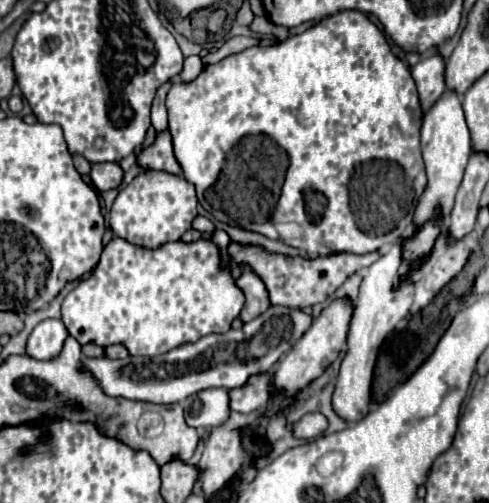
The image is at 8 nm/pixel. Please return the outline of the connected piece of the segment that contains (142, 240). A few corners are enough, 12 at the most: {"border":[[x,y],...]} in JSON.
{"border":[[142,171],[114,199],[110,227],[156,249],[192,227],[182,175]]}

